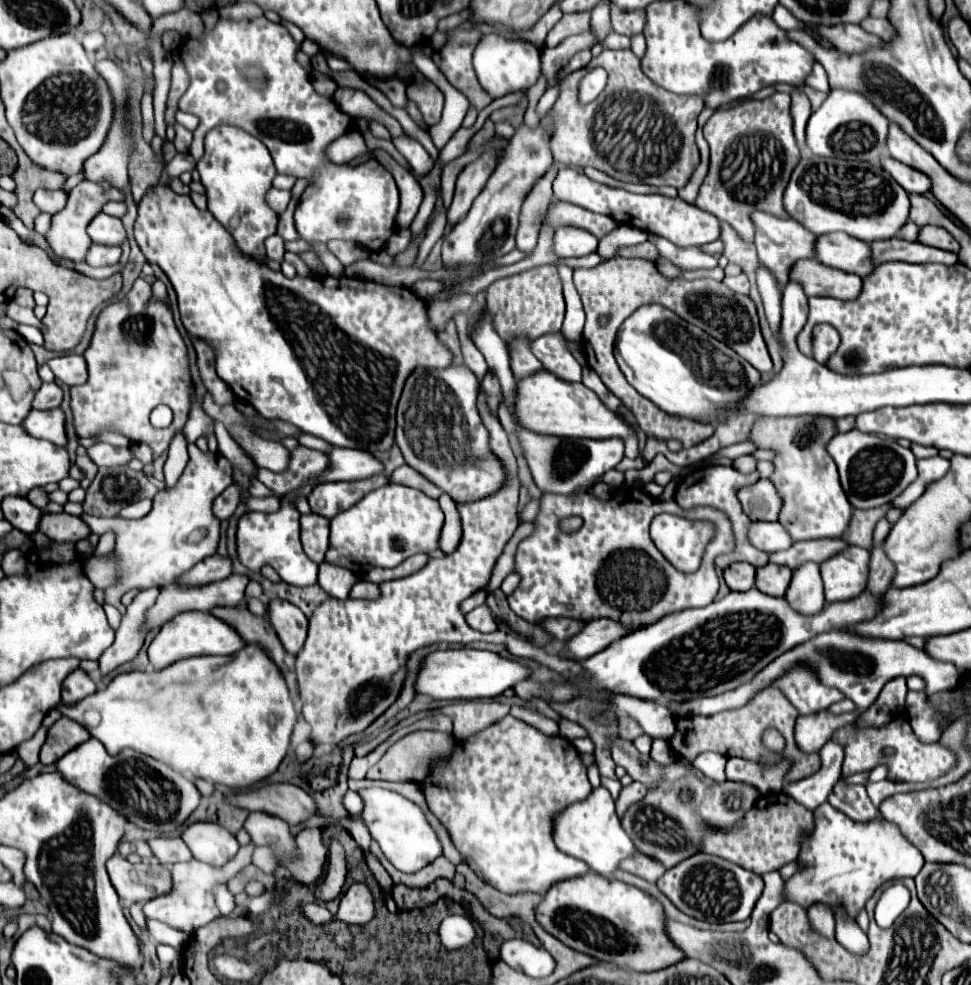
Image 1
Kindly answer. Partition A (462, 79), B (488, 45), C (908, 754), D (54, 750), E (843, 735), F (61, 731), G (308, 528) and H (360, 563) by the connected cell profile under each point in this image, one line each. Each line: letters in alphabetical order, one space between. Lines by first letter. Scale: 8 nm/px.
A
B
C E
D F
G
H

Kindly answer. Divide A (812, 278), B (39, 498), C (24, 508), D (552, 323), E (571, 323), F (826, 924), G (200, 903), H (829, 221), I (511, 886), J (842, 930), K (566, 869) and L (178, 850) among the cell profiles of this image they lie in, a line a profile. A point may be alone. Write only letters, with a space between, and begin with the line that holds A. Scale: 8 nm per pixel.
A
B
C
D
E
F
G
H
I K
J
L

